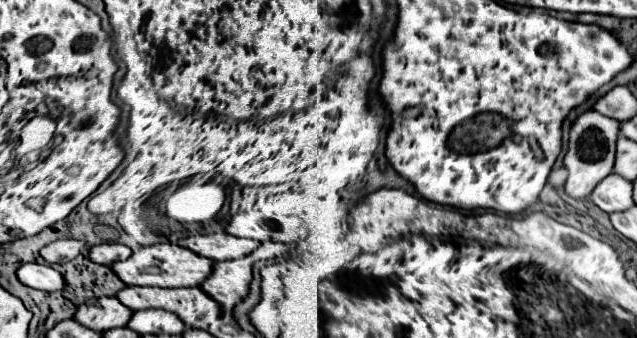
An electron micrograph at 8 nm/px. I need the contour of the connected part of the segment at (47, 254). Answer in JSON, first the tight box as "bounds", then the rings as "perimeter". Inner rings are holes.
{"bounds":[40,240,82,264],"perimeter":[[[56,240],[56,242],[50,242],[48,246],[44,246],[40,250],[40,256],[48,262],[48,264],[54,264],[54,262],[68,262],[68,260],[74,260],[80,250],[82,250],[82,242],[80,240]]]}

